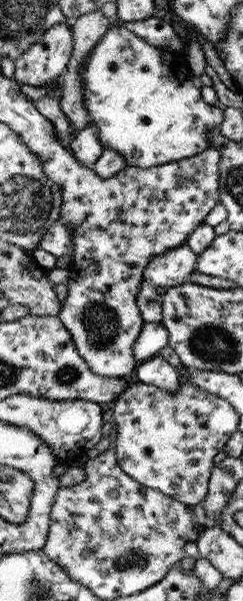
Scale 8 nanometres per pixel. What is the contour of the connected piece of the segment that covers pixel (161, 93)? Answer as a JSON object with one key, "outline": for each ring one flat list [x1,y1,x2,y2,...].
{"outline":[[113,22,88,56,82,74,85,108,91,125,99,129,104,150,119,151,128,164,125,168,153,168,198,155,210,148,208,132,223,122,223,107,203,102,201,92,191,82,188,66,177,66,182,54,155,50,151,43,133,34,123,23]]}

